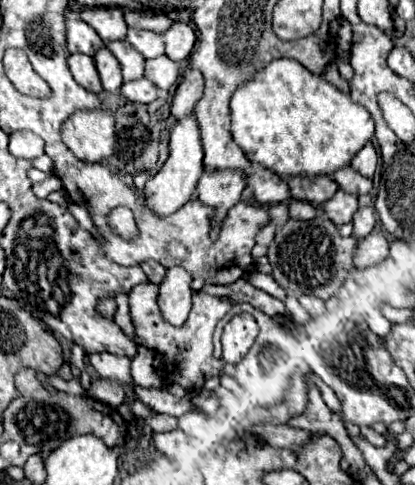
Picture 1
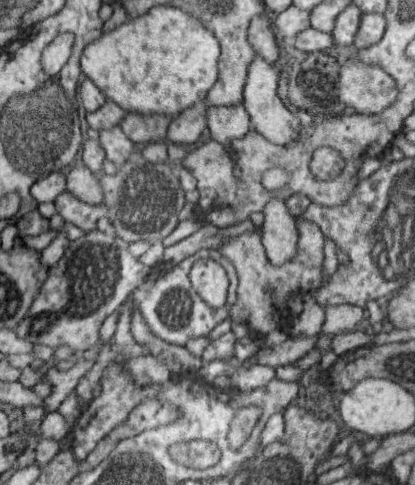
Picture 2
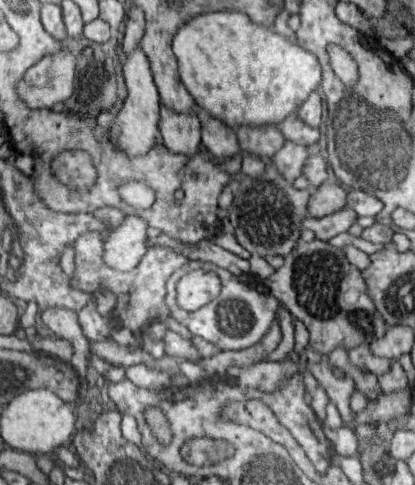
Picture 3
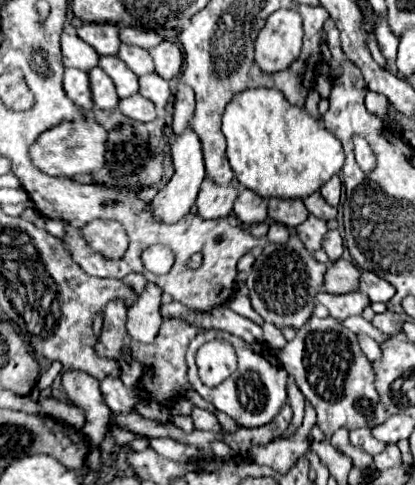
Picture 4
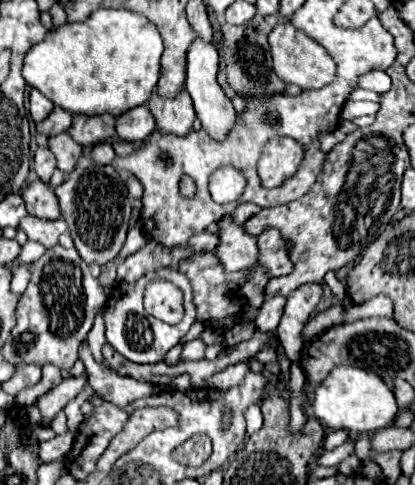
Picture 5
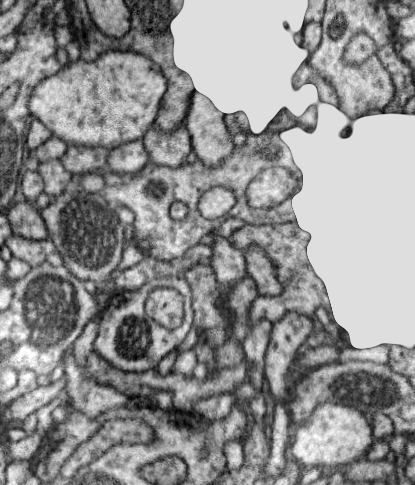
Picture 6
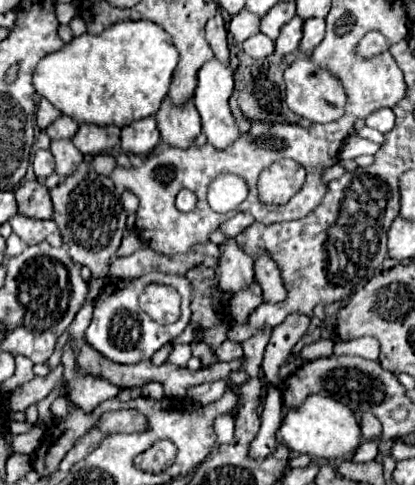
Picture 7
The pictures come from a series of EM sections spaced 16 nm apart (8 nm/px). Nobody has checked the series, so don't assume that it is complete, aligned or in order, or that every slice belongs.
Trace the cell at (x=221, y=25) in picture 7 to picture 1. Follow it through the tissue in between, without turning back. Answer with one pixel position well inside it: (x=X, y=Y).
(x=188, y=94)

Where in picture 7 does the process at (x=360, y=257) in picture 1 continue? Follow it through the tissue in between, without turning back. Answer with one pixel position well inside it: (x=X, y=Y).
(x=34, y=199)

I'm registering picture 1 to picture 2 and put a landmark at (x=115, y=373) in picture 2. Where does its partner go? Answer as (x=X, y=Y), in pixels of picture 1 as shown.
(x=327, y=446)

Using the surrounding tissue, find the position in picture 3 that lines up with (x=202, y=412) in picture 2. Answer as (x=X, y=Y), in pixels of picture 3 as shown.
(x=201, y=410)

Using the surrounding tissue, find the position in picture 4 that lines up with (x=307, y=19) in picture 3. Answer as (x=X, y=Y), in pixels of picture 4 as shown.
(x=336, y=104)

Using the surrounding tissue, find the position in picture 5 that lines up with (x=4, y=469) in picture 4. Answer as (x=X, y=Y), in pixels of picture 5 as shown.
(x=382, y=378)

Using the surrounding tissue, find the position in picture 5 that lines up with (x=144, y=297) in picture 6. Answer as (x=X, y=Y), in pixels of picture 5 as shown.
(x=142, y=292)

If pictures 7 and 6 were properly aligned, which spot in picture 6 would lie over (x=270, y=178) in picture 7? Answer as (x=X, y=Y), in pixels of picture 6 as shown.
(x=259, y=187)

